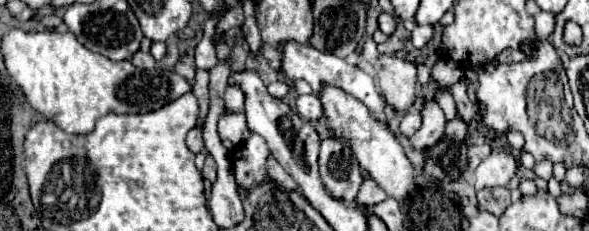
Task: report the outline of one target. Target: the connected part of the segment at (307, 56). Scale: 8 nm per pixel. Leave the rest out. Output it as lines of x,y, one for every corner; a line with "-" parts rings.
286,42
284,44
284,60
282,60
282,74
288,76
290,80
306,80
314,92
320,92
324,86
336,86
340,90
344,90
346,94
358,98
372,114
374,120
388,124
388,116
386,116
386,102
382,98
382,94
378,92
376,80
366,74
362,68
348,64
346,60
330,54
330,52
320,52
316,48
310,48
310,44
298,44
298,42

